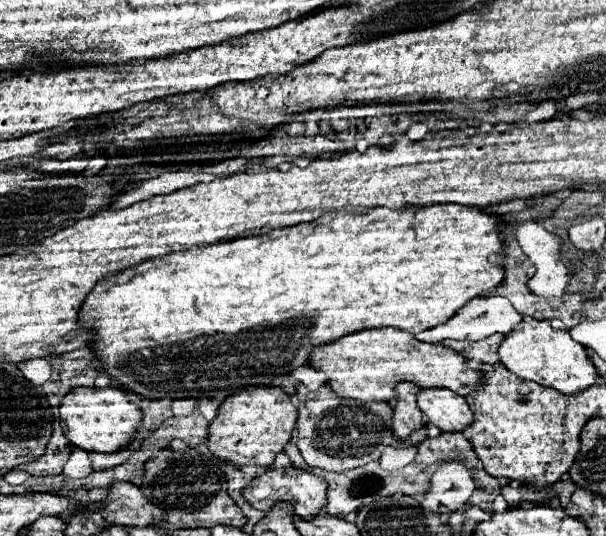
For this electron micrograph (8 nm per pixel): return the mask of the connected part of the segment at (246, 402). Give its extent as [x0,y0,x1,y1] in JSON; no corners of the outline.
[208,387,296,467]

